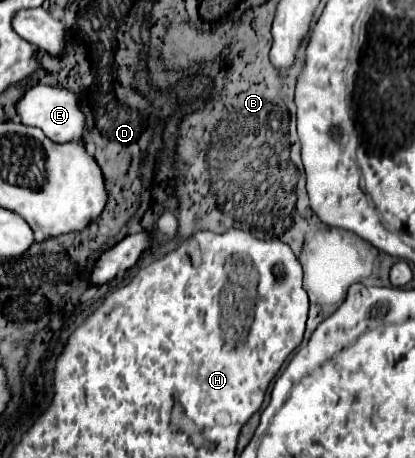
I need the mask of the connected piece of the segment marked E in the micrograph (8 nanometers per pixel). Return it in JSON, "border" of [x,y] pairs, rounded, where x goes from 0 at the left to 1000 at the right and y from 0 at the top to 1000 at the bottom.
{"border":[[[87,183],[48,214],[48,223],[39,227],[39,240],[43,240],[43,253],[48,253],[53,271],[87,275],[87,279],[106,284],[106,293],[120,306],[173,310],[173,306],[198,306],[202,301],[207,253],[202,253],[198,236],[193,236],[193,223],[188,223],[183,205],[173,197]]]}

